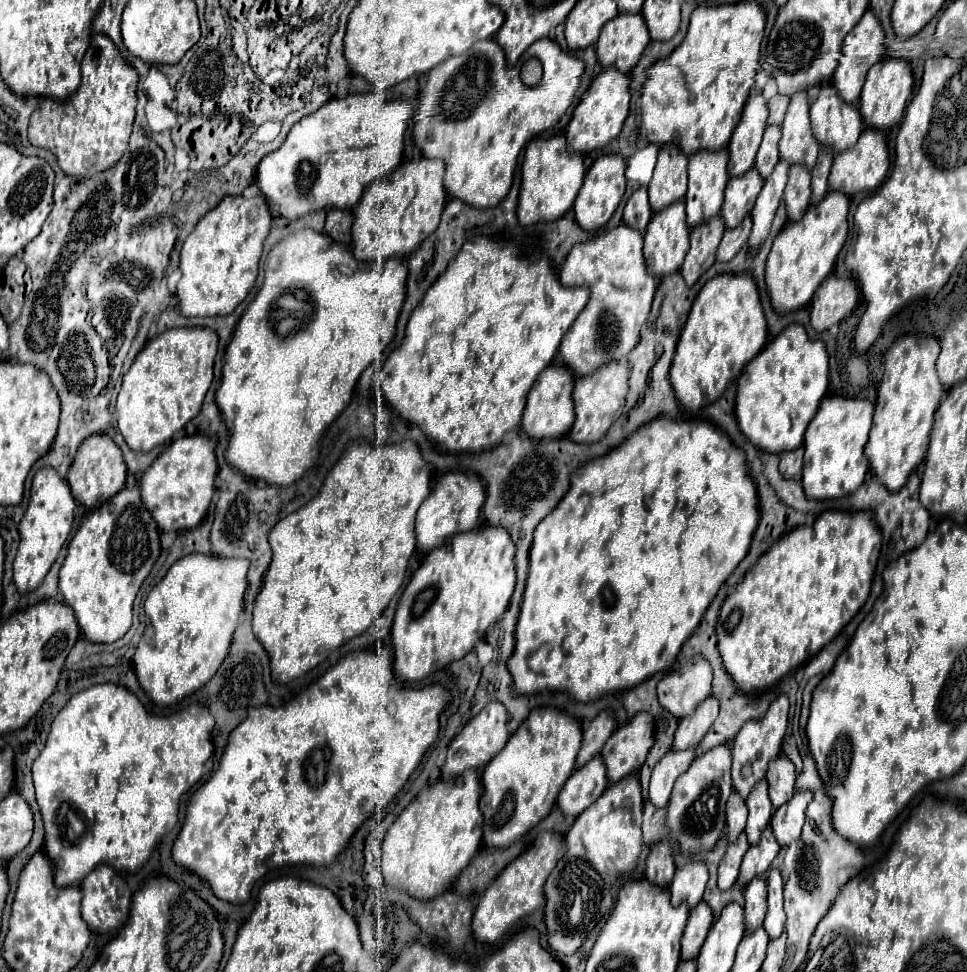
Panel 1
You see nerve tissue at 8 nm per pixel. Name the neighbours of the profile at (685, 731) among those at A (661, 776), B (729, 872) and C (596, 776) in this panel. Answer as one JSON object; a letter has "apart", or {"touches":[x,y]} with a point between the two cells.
{"A":{"touches":[684,749]},"B":"apart","C":"apart"}

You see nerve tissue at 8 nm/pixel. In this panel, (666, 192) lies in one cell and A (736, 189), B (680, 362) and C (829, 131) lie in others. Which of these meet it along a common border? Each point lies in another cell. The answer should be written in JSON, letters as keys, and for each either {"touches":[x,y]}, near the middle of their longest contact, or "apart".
{"A":"apart","B":"apart","C":"apart"}

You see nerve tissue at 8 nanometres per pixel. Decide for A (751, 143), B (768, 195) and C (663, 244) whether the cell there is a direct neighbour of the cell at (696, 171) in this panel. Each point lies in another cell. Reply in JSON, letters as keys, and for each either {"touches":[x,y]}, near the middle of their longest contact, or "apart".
{"A":{"touches":[728,162]},"B":"apart","C":{"touches":[685,214]}}

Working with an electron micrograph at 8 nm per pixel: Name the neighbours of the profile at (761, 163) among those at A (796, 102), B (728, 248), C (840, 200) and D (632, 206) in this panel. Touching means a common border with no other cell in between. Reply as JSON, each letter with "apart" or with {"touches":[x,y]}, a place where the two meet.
{"A":{"touches":[778,143]},"B":"apart","C":"apart","D":"apart"}

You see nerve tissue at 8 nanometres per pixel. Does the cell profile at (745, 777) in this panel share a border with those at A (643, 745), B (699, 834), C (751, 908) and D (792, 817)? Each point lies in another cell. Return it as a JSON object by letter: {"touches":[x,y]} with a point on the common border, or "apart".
{"A":"apart","B":{"touches":[730,767]},"C":"apart","D":"apart"}

